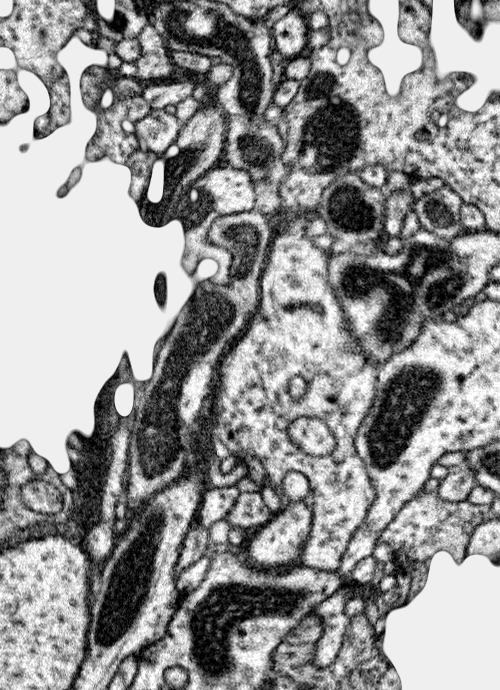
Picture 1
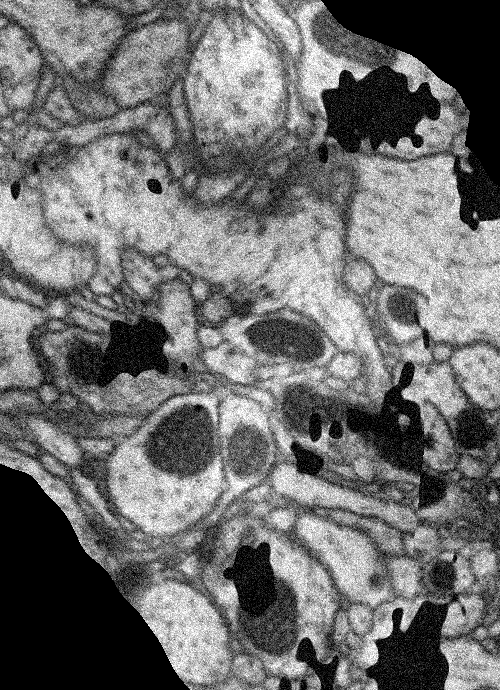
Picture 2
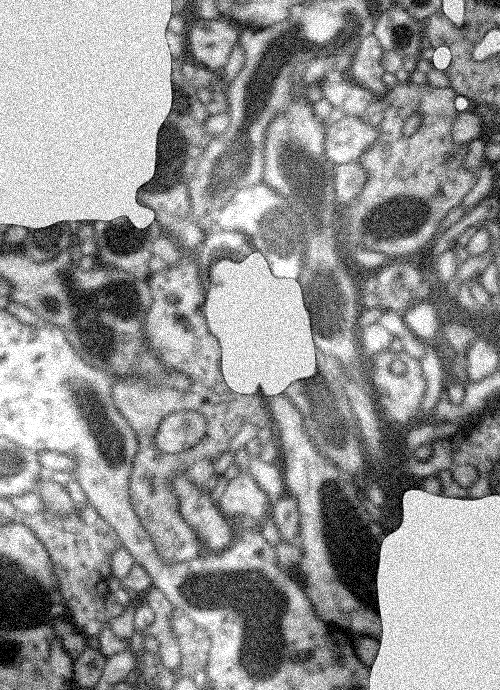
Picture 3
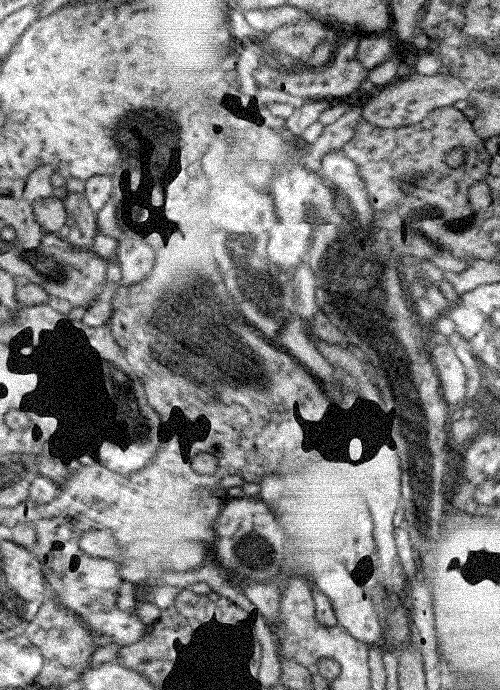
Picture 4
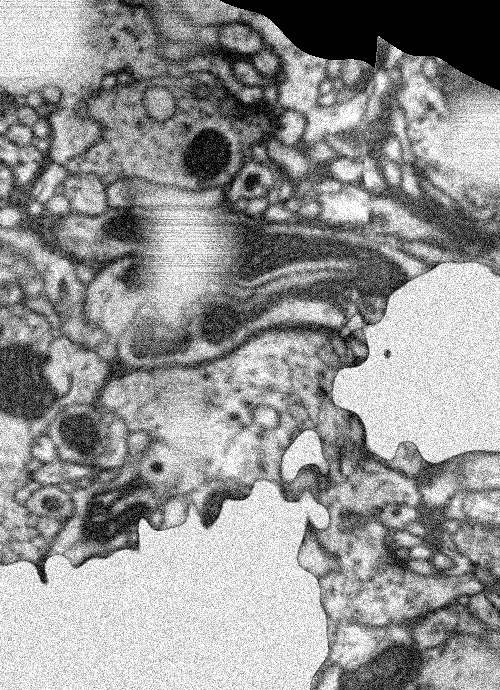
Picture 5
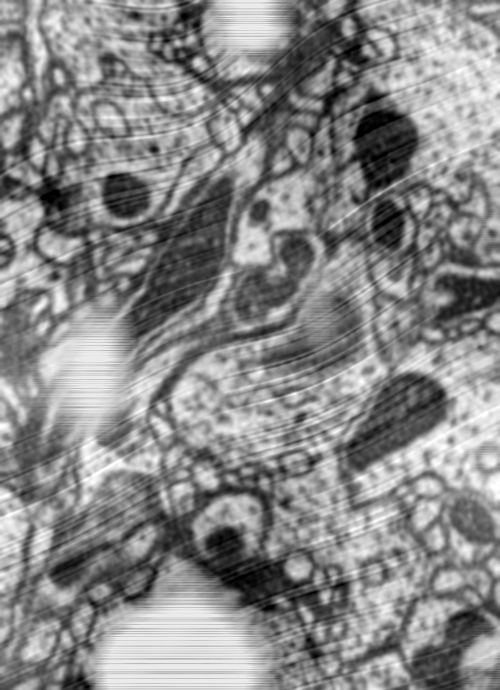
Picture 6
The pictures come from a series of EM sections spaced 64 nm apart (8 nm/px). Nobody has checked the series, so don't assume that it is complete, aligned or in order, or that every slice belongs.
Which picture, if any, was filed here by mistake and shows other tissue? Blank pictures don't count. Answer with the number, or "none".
2

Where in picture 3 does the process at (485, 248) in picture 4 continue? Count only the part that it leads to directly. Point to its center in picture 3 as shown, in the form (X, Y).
(411, 189)

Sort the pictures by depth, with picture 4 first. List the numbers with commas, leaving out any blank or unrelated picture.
4, 6, 5, 1, 3

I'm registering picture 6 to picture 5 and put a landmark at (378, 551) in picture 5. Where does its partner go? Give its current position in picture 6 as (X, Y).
(343, 571)

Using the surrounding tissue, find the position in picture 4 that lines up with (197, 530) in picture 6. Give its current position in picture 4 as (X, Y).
(277, 542)

